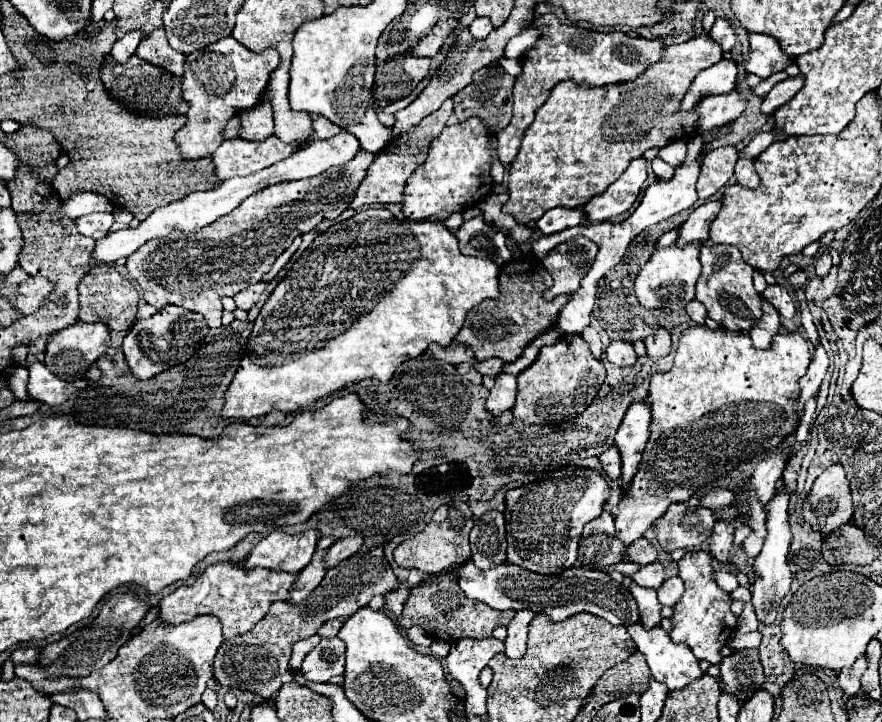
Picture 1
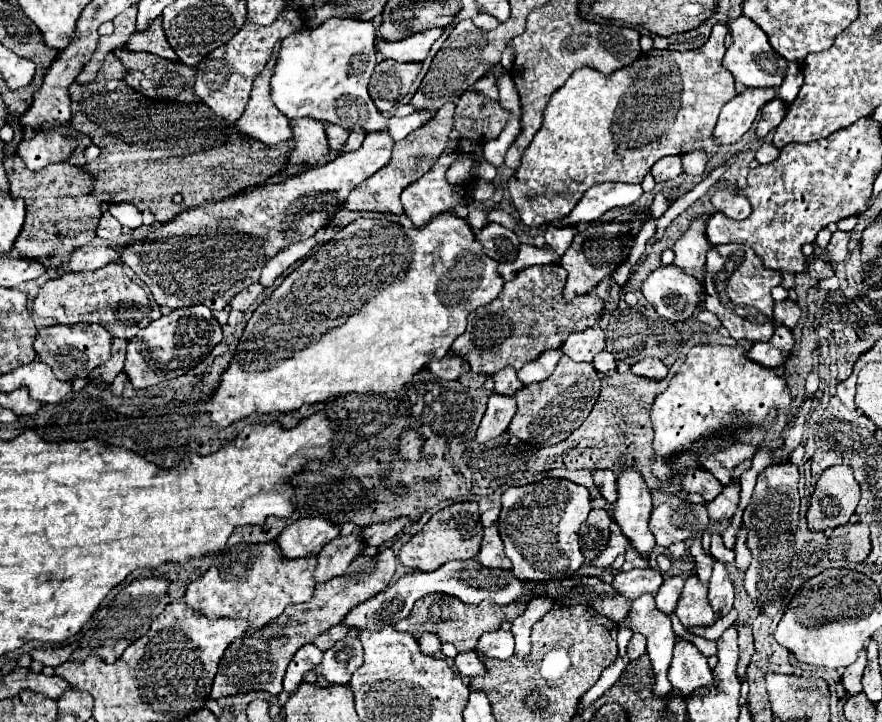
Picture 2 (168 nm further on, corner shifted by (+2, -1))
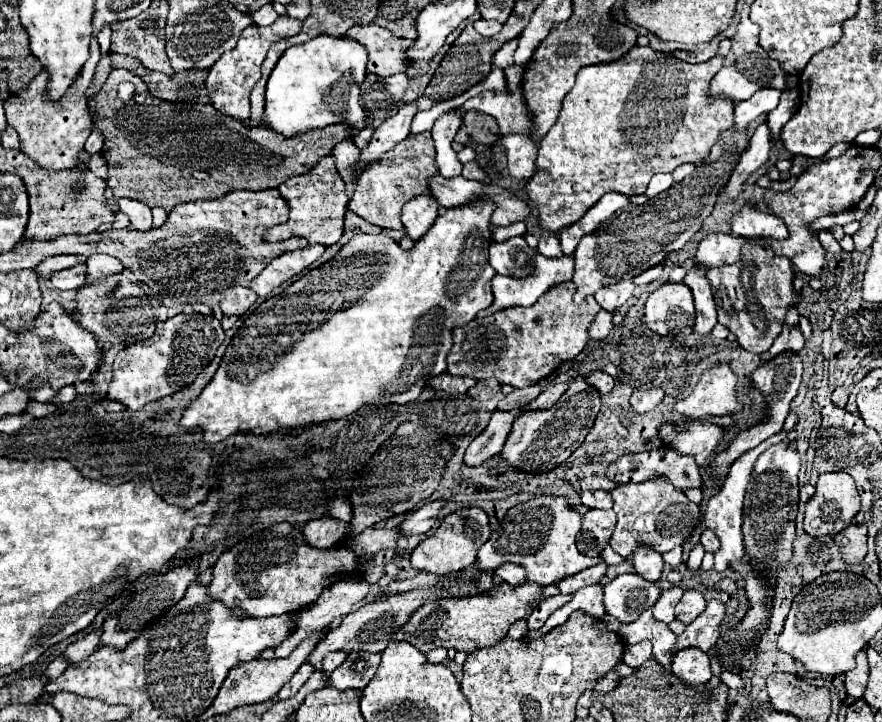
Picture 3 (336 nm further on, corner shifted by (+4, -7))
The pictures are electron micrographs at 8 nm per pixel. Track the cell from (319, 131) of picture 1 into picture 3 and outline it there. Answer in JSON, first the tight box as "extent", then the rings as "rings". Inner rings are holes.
{"extent":[332,138,360,184],"rings":[[[346,138],[344,142],[338,142],[338,144],[332,148],[332,156],[334,156],[334,160],[336,160],[336,168],[338,168],[338,172],[342,174],[344,182],[350,184],[350,182],[352,182],[352,178],[350,178],[352,166],[358,162],[360,150],[356,148],[356,144],[354,144],[350,138]]]}

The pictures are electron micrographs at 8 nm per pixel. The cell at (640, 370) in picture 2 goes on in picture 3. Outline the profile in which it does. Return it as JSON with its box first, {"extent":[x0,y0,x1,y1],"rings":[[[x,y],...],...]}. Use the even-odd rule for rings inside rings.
{"extent":[630,384,664,412],"rings":[[[644,384],[644,386],[634,388],[634,392],[630,396],[630,404],[636,412],[650,412],[660,404],[662,398],[664,398],[664,390],[660,386]]]}

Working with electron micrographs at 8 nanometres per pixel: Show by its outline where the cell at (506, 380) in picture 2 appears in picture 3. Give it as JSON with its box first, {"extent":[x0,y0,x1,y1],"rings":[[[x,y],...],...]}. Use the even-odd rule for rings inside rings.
{"extent":[500,384,542,410],"rings":[[[532,384],[528,388],[514,388],[510,394],[506,394],[500,402],[500,410],[512,410],[512,408],[524,408],[528,402],[532,402],[542,392],[540,384]]]}

